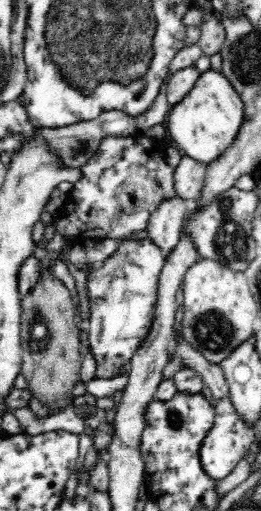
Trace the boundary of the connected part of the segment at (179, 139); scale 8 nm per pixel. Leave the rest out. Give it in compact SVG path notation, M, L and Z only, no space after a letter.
M209 70L203 73L189 93L179 105L172 107L164 125L167 136L177 142L183 154L205 165L211 164L235 140L245 118L244 105L238 92L220 71Z

